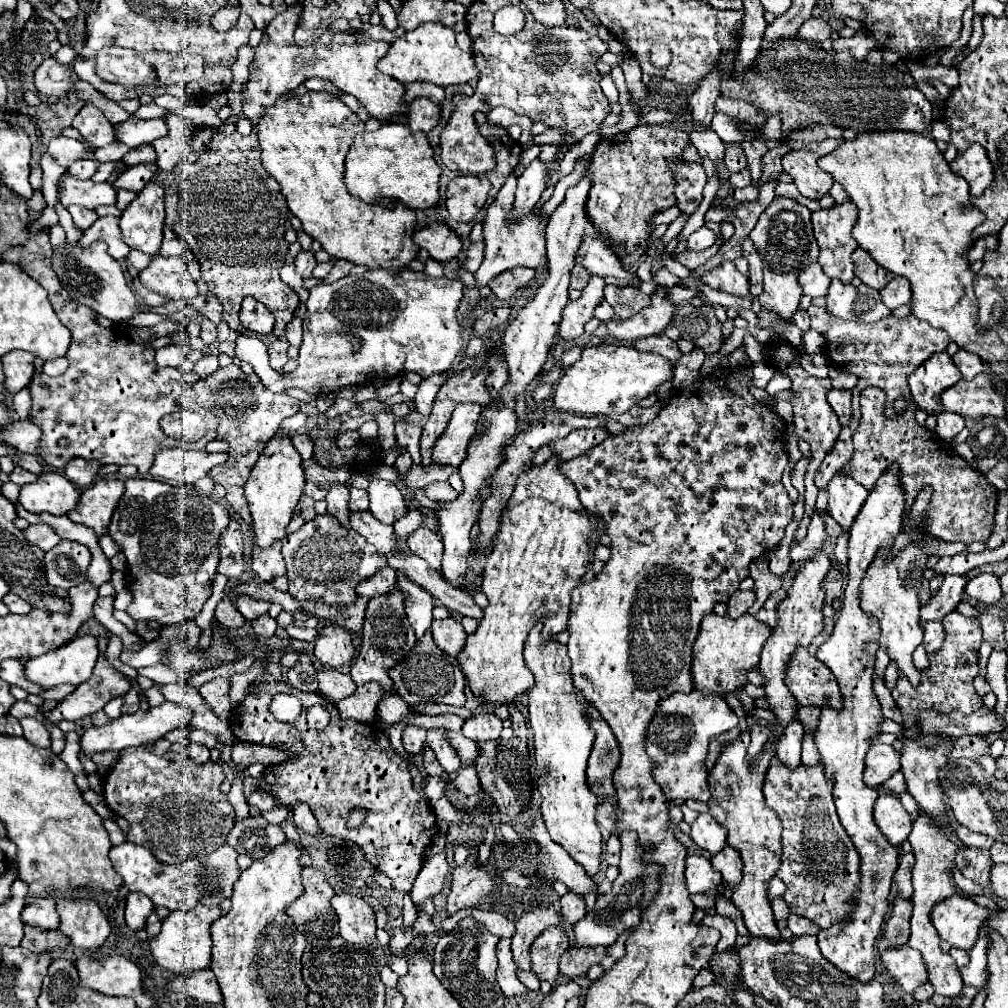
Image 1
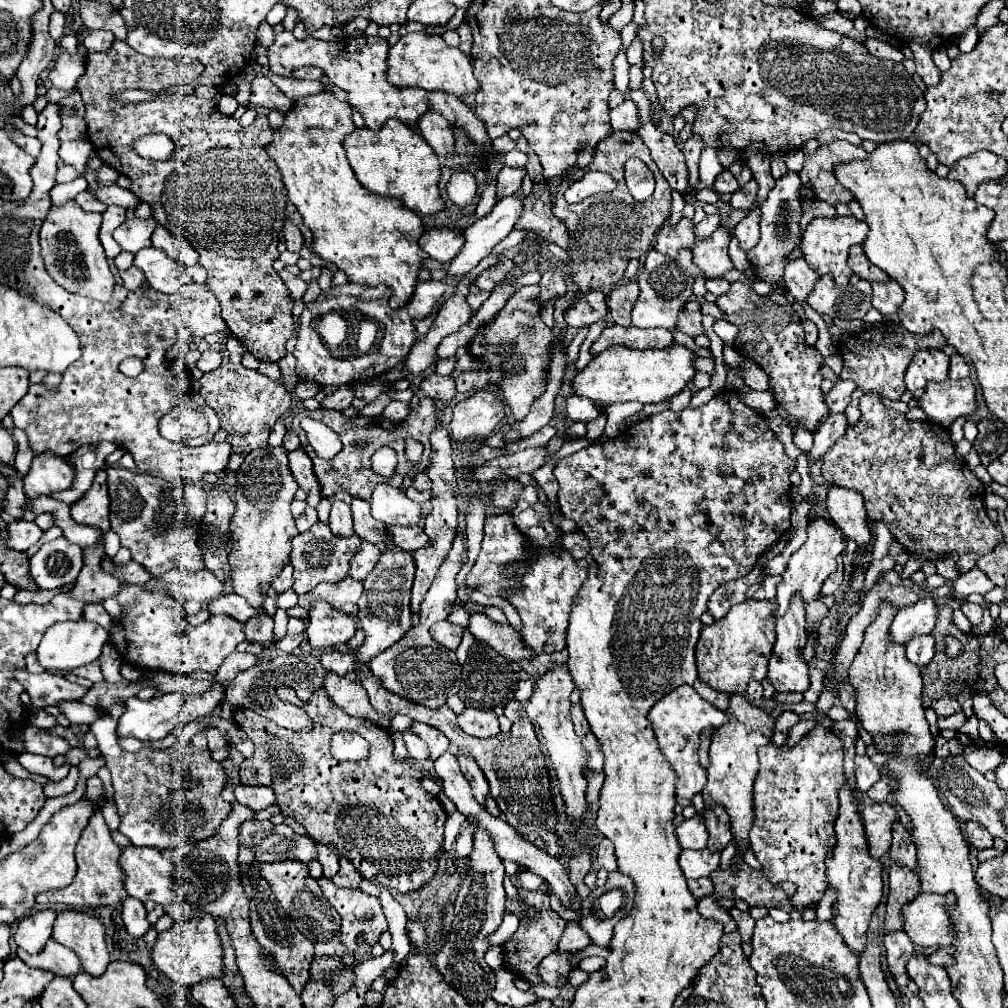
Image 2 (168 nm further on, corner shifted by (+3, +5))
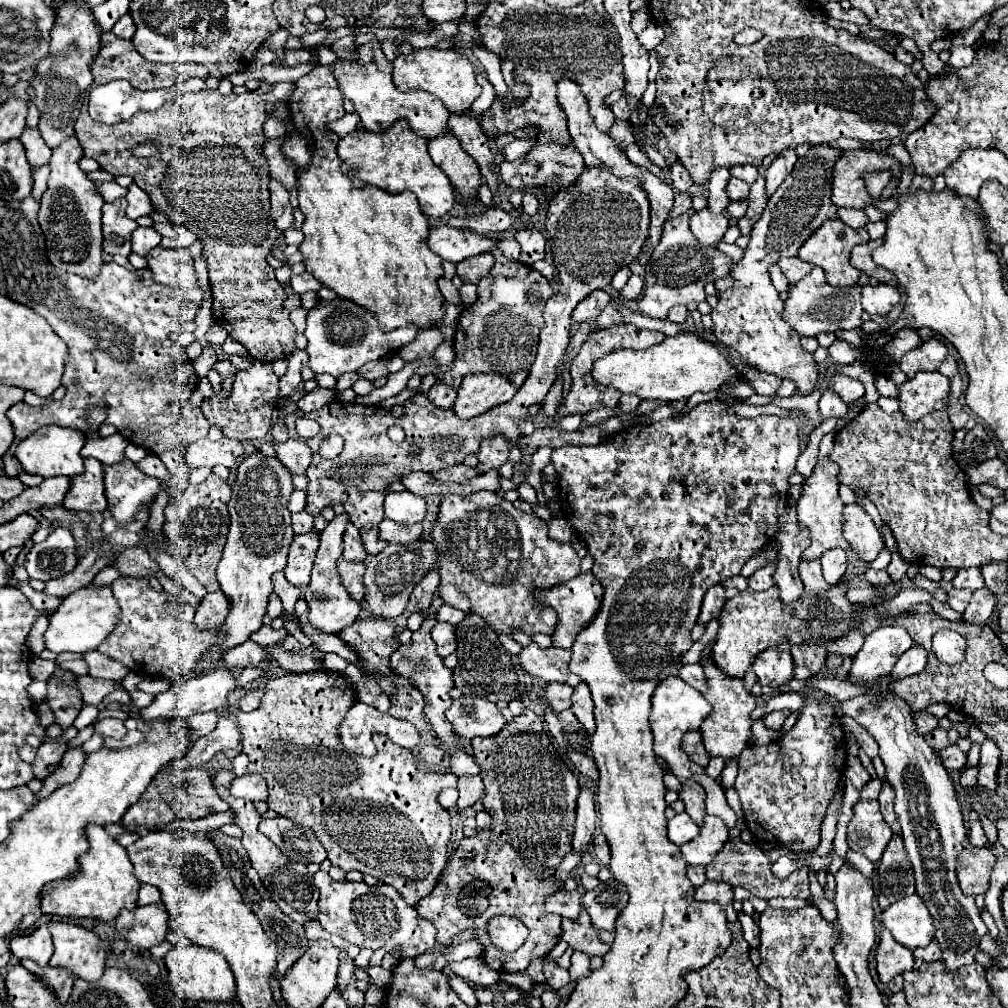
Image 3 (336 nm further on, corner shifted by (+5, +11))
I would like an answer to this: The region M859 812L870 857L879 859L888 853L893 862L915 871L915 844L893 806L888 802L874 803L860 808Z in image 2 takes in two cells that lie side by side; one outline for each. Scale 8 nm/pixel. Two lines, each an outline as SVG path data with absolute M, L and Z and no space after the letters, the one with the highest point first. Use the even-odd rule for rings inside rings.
M888 802L874 803L859 809L866 833L870 857L879 859L889 852L891 846L891 827L899 818L898 813Z
M897 819L891 827L891 846L889 848L890 859L898 864L903 864L909 870L915 871L916 849L911 841L911 834L904 827L904 824Z

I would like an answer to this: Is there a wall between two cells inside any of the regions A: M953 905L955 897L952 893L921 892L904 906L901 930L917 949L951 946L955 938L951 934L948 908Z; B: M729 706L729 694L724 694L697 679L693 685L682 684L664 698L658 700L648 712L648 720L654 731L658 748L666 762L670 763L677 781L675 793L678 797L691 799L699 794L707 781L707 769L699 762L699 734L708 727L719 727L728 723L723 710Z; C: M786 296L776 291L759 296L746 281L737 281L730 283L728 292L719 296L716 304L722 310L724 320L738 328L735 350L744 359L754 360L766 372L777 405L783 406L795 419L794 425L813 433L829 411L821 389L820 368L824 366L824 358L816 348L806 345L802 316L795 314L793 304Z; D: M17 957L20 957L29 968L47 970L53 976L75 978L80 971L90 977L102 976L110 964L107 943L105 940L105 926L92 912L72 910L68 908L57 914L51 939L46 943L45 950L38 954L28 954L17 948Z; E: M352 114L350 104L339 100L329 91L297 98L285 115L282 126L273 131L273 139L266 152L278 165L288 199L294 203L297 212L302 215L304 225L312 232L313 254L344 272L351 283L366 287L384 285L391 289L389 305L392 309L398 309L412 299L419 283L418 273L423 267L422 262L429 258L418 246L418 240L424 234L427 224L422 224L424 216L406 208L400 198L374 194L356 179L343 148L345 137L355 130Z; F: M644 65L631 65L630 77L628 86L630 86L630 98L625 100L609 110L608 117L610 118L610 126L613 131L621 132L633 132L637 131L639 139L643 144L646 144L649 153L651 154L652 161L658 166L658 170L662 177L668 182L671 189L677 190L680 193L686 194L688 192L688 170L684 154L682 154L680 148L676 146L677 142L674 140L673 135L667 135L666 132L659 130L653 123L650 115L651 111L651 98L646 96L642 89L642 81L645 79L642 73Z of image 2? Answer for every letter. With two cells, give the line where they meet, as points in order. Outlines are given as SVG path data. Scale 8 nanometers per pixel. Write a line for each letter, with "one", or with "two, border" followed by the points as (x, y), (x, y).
A: one
B: two, border (693, 685), (693, 689), (701, 697), (722, 710)
C: one
D: two, border (51, 939), (53, 938), (69, 947), (75, 953), (81, 970)
E: one
F: two, border (629, 98), (637, 107), (637, 121), (639, 124), (637, 130)

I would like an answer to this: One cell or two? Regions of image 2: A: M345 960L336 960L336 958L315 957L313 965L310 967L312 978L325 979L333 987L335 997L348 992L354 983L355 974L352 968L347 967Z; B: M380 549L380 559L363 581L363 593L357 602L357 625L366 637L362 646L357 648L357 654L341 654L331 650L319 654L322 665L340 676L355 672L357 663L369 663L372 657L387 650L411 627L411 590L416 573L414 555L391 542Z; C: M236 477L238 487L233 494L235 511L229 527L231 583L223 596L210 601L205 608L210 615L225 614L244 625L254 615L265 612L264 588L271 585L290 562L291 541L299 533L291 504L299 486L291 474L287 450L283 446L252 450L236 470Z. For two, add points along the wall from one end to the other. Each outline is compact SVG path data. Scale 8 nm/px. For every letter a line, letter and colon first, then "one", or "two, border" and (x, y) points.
A: one
B: one
C: two, border (229, 589), (231, 592), (243, 597), (257, 613)

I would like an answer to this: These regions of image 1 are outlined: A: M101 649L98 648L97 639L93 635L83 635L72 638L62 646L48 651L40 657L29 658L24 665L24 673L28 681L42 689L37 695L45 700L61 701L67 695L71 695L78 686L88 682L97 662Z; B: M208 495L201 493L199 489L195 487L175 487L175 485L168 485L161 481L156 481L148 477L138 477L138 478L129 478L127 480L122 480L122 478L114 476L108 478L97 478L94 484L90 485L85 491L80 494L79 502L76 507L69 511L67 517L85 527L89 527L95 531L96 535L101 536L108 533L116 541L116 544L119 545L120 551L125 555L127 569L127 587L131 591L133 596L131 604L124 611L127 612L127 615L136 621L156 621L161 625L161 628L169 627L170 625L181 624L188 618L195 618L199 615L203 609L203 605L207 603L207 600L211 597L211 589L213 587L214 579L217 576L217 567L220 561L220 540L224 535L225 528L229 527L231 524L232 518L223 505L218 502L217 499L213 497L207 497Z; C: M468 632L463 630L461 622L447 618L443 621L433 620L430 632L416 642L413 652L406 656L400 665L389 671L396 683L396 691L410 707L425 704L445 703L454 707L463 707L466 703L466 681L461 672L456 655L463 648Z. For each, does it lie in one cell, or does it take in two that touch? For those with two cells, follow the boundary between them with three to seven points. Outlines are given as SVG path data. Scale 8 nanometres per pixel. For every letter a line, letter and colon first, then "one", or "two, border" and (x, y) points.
A: two, border (76, 687), (63, 682), (52, 688), (42, 690)
B: two, border (124, 480), (124, 492), (112, 510), (108, 523), (108, 532)
C: two, border (431, 632), (431, 638), (434, 643), (444, 652), (455, 657)

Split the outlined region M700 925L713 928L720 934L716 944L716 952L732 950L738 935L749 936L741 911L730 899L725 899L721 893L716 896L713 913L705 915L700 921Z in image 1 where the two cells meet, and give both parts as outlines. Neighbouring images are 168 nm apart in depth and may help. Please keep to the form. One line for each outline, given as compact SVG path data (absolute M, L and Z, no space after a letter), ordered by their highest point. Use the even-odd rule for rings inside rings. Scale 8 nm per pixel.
M721 893L716 896L716 904L713 912L716 912L722 917L731 919L731 921L733 921L733 924L735 924L739 936L749 936L748 930L747 928L745 928L742 919L741 911L738 910L737 906L732 903L730 899L725 899L725 896Z
M713 912L712 914L705 915L702 921L700 921L700 925L702 927L713 928L720 934L720 938L716 944L716 952L732 950L738 932L731 919L722 917L716 912Z

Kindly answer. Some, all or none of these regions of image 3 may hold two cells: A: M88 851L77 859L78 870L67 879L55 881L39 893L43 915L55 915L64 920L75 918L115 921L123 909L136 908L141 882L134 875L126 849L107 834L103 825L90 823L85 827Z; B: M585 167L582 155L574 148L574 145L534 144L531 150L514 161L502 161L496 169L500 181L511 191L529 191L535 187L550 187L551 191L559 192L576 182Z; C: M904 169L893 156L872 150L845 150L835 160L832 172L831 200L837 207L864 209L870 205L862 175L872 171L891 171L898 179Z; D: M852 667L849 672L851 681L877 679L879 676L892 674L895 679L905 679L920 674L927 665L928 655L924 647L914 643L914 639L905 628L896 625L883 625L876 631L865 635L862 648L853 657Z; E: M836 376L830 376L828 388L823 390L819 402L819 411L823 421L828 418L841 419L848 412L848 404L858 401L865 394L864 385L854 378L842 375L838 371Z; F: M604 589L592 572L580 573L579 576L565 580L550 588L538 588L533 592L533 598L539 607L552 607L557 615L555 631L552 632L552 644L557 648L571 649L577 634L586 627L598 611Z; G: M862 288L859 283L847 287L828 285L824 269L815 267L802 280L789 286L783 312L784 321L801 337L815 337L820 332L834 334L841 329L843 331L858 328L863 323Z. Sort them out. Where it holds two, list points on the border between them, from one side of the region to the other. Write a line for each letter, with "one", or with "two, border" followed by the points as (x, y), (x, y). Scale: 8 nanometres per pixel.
A: one
B: one
C: one
D: two, border (914, 644), (897, 659), (890, 670), (891, 672)
E: two, border (826, 389), (833, 391), (847, 405)
F: one
G: one

